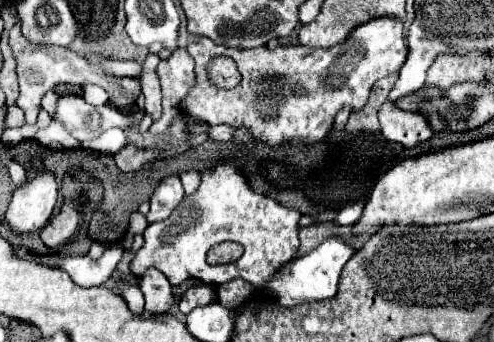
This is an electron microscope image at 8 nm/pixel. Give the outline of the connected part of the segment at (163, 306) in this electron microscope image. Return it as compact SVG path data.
M149 268L141 278L139 288L145 294L145 308L151 314L165 314L175 304L173 286L169 280L155 268Z

